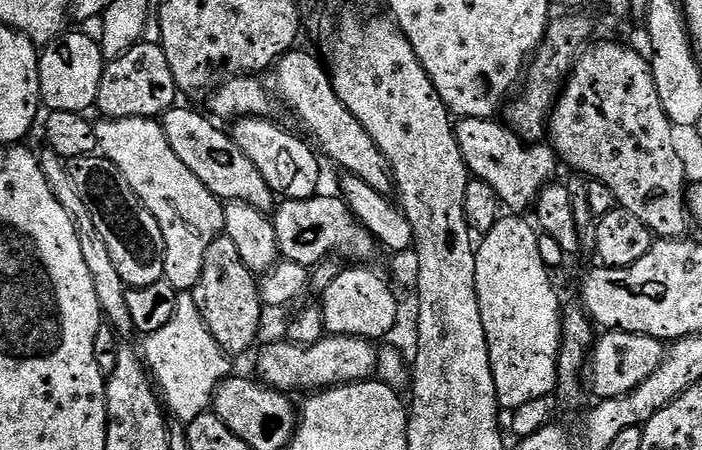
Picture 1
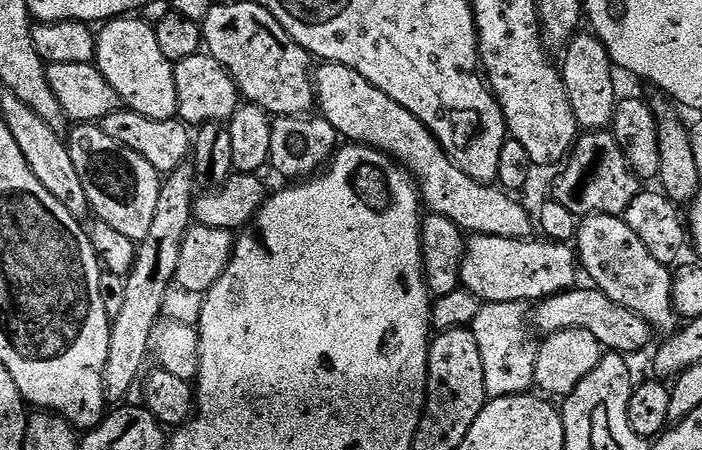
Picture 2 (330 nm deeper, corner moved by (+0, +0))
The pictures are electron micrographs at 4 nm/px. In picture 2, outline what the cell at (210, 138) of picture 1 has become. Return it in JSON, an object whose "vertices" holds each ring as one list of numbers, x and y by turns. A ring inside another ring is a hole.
{"vertices":[[117,18,107,21,101,28,104,29,99,29,96,37,94,63,106,78,106,82,110,82,110,86,114,86,114,90,120,95,121,105,146,118,173,119,178,113,178,90,174,82,176,69,173,61,168,60,166,54,162,54,162,46,158,46,155,27,143,18]]}

